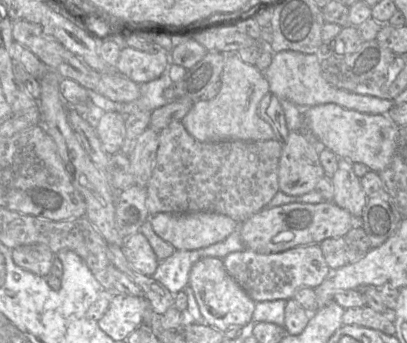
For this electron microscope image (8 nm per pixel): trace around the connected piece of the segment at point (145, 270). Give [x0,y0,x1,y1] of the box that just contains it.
[121,233,160,276]

